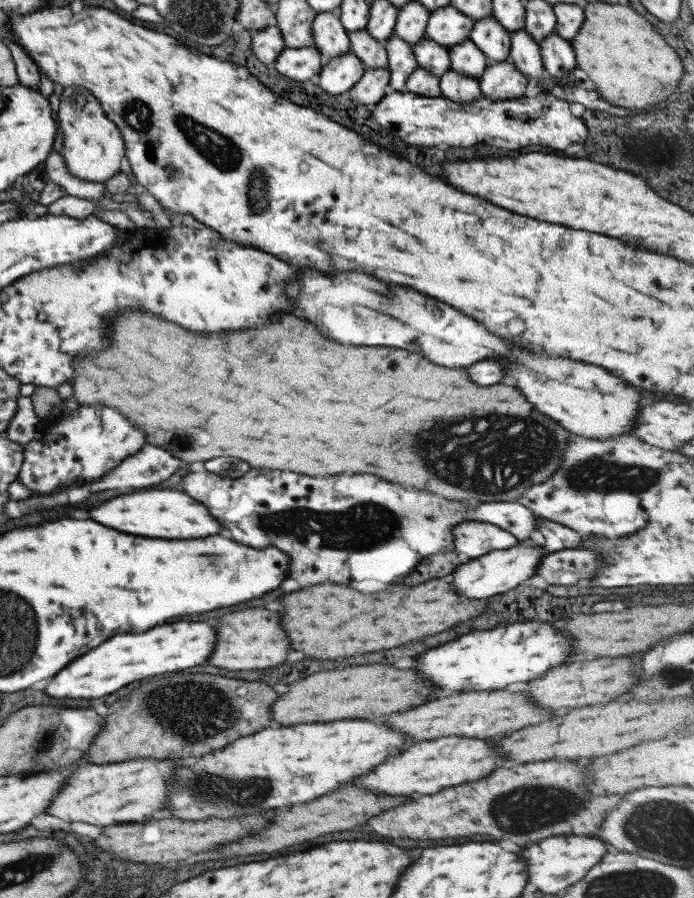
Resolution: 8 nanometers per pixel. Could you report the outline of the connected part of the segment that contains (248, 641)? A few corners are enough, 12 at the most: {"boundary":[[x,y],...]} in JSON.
{"boundary":[[277,612],[221,616],[207,664],[259,670],[289,644]]}

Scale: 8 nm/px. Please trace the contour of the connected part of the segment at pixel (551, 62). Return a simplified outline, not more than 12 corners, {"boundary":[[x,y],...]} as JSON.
{"boundary":[[553,30],[541,40],[543,68],[561,84],[575,68],[574,50]]}

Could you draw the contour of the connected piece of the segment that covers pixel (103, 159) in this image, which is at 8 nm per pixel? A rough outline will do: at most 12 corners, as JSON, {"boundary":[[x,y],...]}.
{"boundary":[[65,86],[60,156],[85,182],[120,172],[124,145],[99,102]]}

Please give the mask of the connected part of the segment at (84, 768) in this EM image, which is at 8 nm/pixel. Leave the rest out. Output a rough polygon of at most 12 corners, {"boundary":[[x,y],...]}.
{"boundary":[[177,760],[83,763],[47,814],[93,826],[167,813]]}

